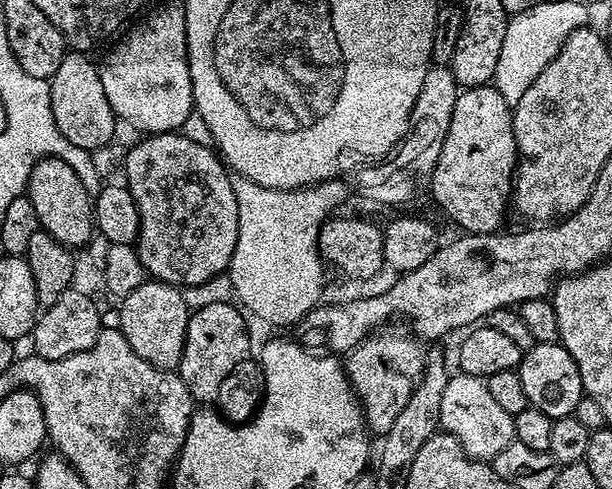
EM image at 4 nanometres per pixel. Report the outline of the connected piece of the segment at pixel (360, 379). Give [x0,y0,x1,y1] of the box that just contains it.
[344,328,427,436]

